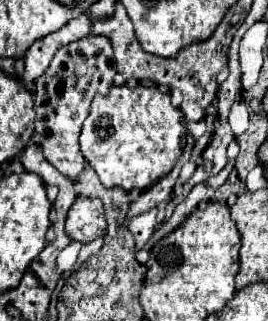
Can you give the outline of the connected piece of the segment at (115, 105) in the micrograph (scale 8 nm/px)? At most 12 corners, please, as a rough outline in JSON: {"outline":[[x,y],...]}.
{"outline":[[160,86],[96,94],[80,150],[104,186],[146,190],[182,154]]}

